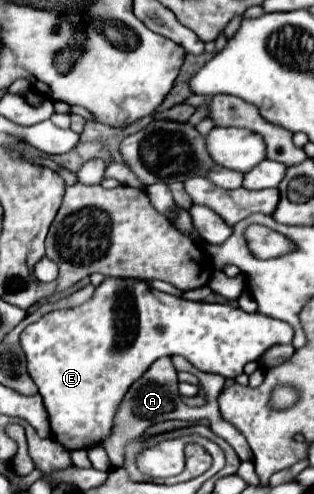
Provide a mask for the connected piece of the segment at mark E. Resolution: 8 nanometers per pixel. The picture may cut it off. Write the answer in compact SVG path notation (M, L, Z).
M106 278L94 292L94 296L78 308L56 310L24 328L20 336L22 350L26 354L26 368L44 398L44 406L50 414L52 436L64 448L80 450L102 444L112 434L114 416L122 404L128 388L162 356L182 354L202 372L214 372L224 378L236 378L244 366L258 360L268 348L276 344L290 344L294 330L290 324L262 316L258 312L248 314L242 308L218 302L190 302L172 294L158 292L144 280L132 278Z

